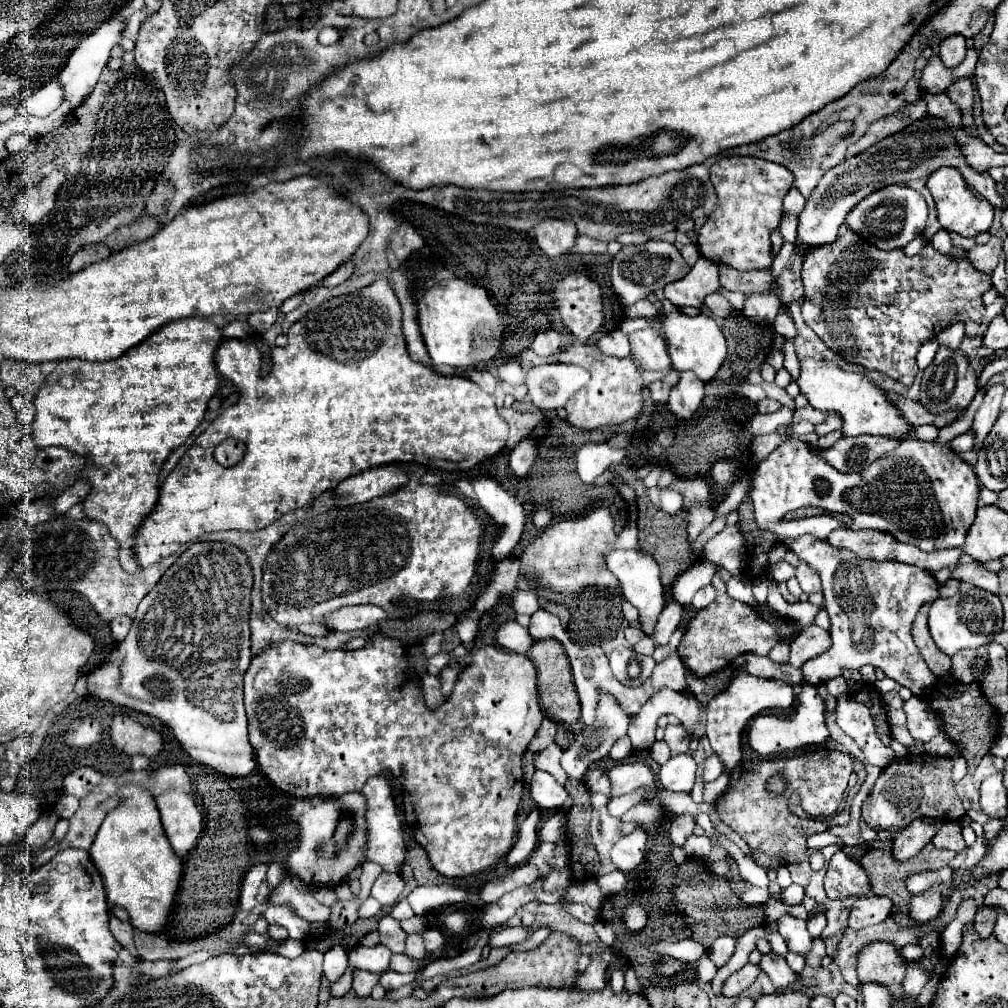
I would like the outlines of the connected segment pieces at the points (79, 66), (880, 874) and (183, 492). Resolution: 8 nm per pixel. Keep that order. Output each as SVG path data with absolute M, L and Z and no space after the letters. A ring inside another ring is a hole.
M115 14L113 18L109 18L107 22L103 22L93 34L85 36L79 46L73 50L71 58L67 60L65 68L57 74L57 82L63 88L63 100L67 100L73 108L77 108L79 104L83 104L83 100L87 100L87 96L93 92L101 70L105 68L107 60L109 60L109 52L113 46L119 44L119 40L123 38L123 22L121 18Z
M869 850L869 852L861 858L861 866L865 868L865 872L867 872L869 880L871 880L873 892L879 894L879 896L885 894L887 898L893 900L893 920L905 928L905 926L911 924L911 922L907 920L907 906L909 906L911 894L909 894L909 890L905 888L905 878L911 876L911 874L915 874L915 872L923 872L923 870L929 870L929 868L935 868L935 866L949 864L953 858L955 858L955 856L951 856L951 852L945 854L945 850L937 850L937 860L933 860L933 858L923 850L923 852L919 852L919 856L915 856L915 858L907 860L907 862L899 862L899 860L895 860L895 858L891 856L891 850Z
M379 278L357 292L323 302L291 324L287 332L289 344L285 348L273 348L273 368L265 376L260 374L262 358L253 343L243 339L223 340L215 364L225 378L241 388L241 398L235 406L223 410L219 418L197 436L195 444L165 478L155 510L147 516L135 536L133 550L137 564L155 564L169 554L175 554L185 542L207 532L255 532L265 528L279 516L303 508L323 492L333 490L349 476L375 466L415 462L429 470L469 470L497 454L507 442L509 426L499 416L495 398L465 376L441 376L435 370L413 362L407 354L401 318L401 304L391 284L385 278ZM229 436L245 442L247 452L237 466L225 468L215 462L213 450Z

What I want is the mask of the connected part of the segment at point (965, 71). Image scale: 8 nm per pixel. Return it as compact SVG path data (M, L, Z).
M972 48L968 49L963 62L959 66L949 69L943 66L943 62L937 54L933 54L931 60L927 62L927 66L923 68L923 76L920 80L921 89L929 94L945 92L953 82L974 73L978 57L979 52Z

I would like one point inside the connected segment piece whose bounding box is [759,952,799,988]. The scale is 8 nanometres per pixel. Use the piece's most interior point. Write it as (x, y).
(775, 967)

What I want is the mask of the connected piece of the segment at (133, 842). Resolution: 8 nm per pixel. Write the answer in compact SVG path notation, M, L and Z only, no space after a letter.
M125 786L119 796L125 796L125 800L105 816L89 856L103 878L107 900L129 912L133 928L159 934L173 910L183 860L173 852L165 836L153 796L137 786Z

